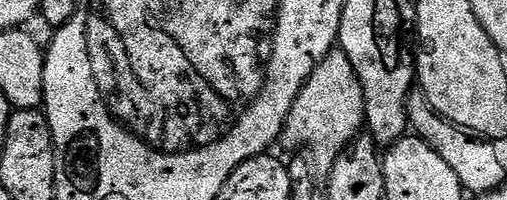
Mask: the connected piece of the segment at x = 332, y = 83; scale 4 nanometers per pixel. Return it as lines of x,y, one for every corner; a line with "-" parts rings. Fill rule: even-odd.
335,47
315,67
307,83
299,91
295,103
285,121
283,141
294,145
297,151
309,149
308,156
314,170
328,171
350,141
362,132
365,124
365,100
363,87
351,67
351,59
340,47
-
313,156
313,157
312,157

